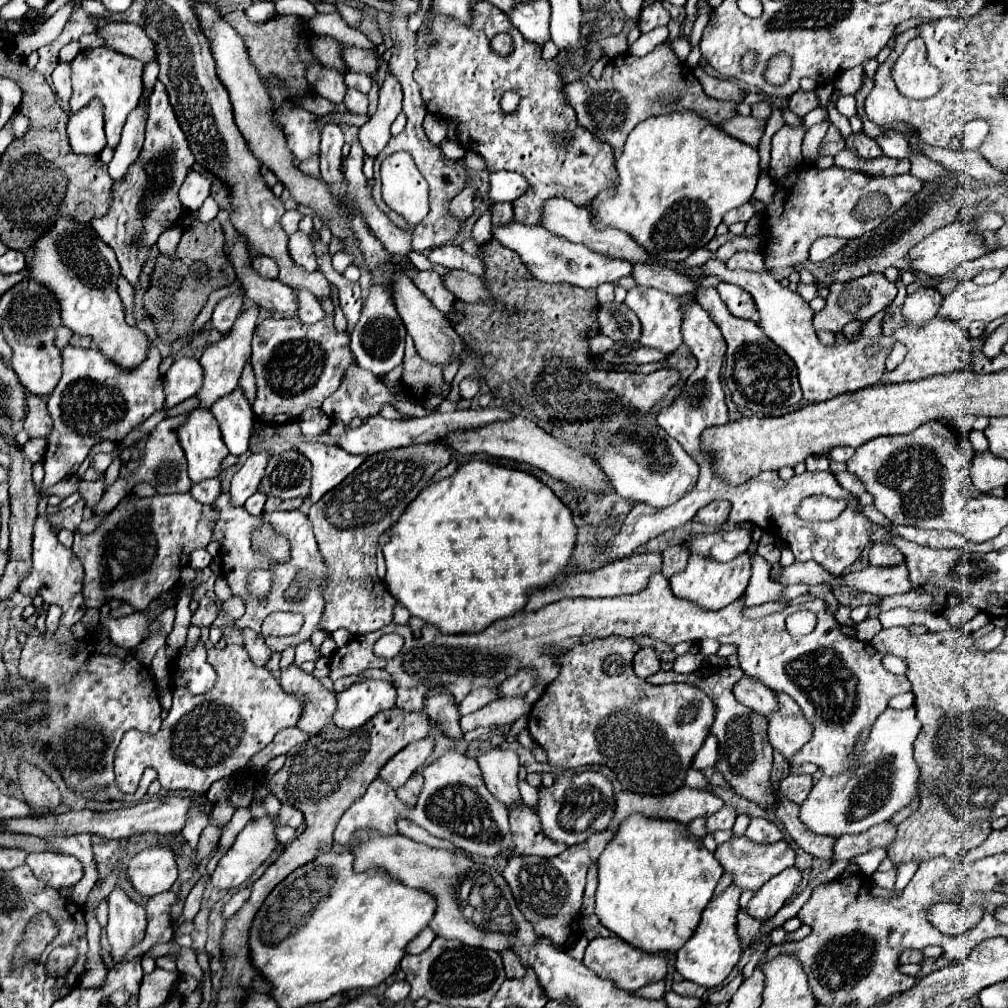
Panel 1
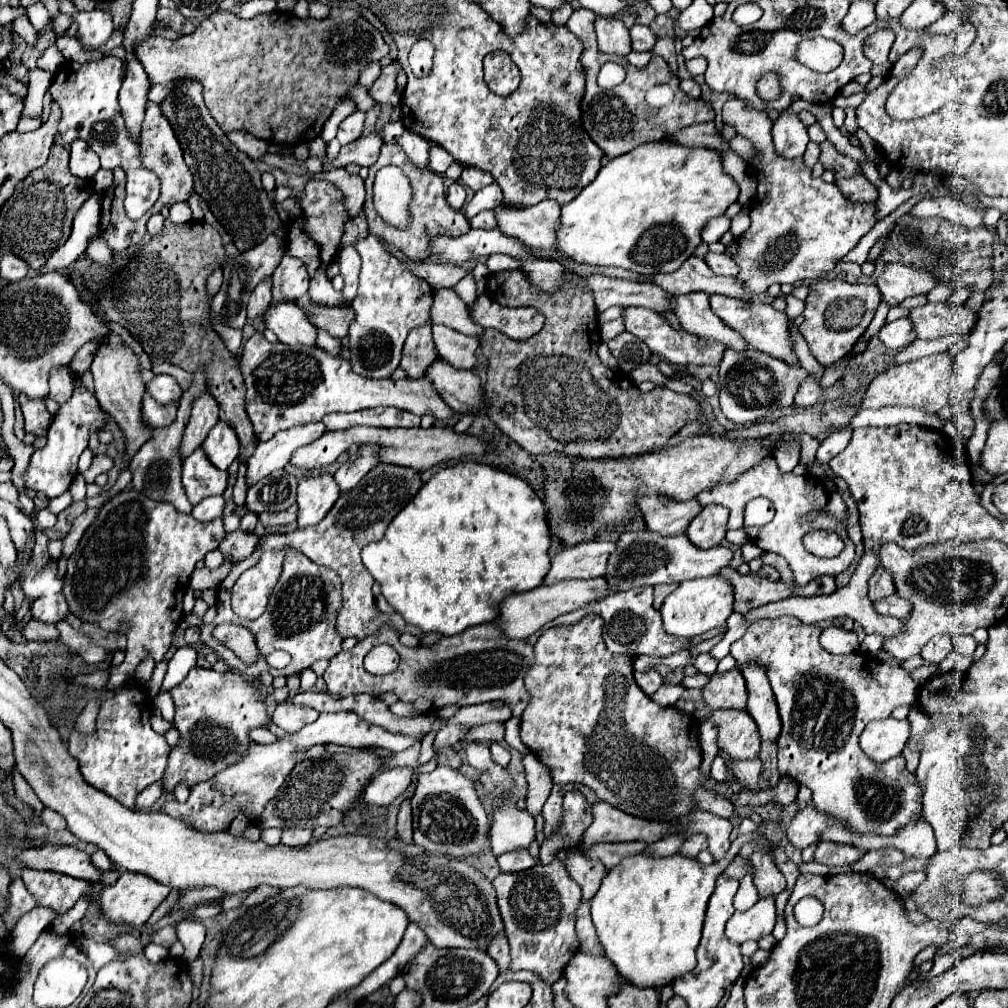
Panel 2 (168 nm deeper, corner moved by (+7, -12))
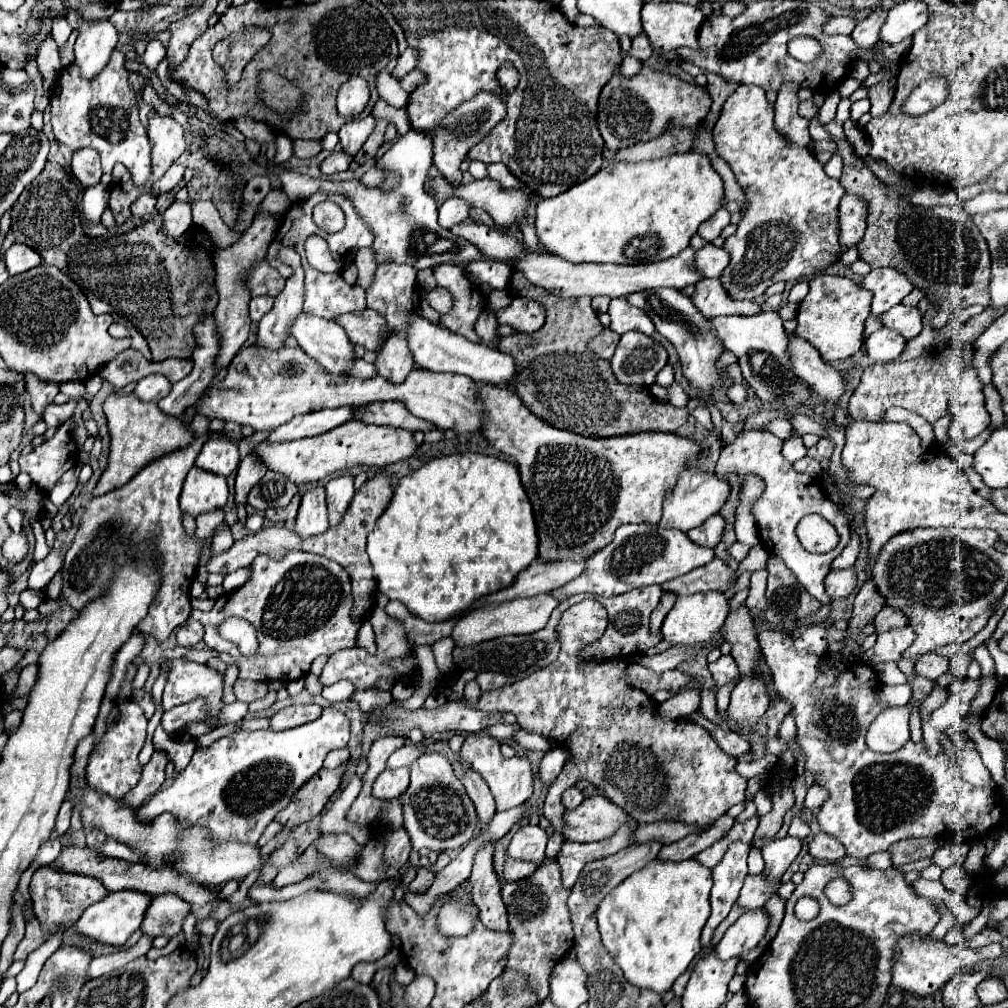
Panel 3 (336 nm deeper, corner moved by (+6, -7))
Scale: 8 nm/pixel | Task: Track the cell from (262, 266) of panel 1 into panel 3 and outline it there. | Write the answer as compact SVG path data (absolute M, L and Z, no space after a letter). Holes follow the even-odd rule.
M252 297L250 301L250 319L252 321L260 321L262 315L266 315L272 309L272 297Z

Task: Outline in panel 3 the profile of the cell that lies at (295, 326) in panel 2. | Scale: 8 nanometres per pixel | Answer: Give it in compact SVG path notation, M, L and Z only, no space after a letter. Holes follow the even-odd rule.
M302 313L292 323L290 335L296 337L298 345L326 371L344 373L344 377L348 375L348 369L356 359L354 343L336 321Z

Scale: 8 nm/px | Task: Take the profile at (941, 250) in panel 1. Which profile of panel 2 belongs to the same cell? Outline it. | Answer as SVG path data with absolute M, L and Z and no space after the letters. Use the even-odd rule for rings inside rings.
M901 262L889 264L885 272L877 278L881 298L889 306L897 306L901 300L917 294L929 294L939 284L933 270L921 270L915 266L905 266Z

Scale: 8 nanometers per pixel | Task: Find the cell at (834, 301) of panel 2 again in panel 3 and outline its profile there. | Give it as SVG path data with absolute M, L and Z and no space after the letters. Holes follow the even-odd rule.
M818 275L810 281L810 291L798 305L798 315L796 315L798 327L794 333L798 337L804 337L810 345L814 345L826 363L848 359L854 353L858 353L862 347L864 341L862 331L864 331L864 321L870 315L870 301L872 293L862 289L854 281L846 277Z

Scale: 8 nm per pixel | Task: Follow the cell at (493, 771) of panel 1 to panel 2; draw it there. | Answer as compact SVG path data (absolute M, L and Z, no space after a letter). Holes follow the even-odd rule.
M497 798L493 804L491 850L501 856L515 848L529 848L535 838L535 820L527 810L517 808L507 798Z

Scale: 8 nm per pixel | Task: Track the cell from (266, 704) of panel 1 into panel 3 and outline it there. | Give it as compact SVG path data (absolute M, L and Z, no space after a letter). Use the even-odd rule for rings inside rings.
M174 659L168 663L168 681L164 687L164 709L170 705L182 705L192 699L204 699L208 703L208 723L216 719L222 701L222 673L208 665L200 665L186 659Z

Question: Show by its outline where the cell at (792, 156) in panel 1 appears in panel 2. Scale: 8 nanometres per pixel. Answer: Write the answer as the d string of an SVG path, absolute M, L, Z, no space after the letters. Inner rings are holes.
M781 114L773 124L775 152L783 158L799 158L809 142L807 128L801 124L797 114Z

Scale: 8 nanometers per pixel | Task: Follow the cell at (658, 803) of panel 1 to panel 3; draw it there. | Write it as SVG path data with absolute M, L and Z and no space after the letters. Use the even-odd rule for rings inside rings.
M592 795L586 797L578 809L566 811L564 821L566 829L562 829L562 835L566 839L588 843L614 835L614 831L618 831L620 825L628 823L630 817L604 795Z

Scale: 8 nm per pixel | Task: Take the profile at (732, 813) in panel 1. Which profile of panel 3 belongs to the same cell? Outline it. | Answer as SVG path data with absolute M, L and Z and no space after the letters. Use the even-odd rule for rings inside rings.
M716 821L710 829L702 831L702 833L692 833L690 837L684 837L678 843L670 843L666 847L660 849L658 859L662 861L684 861L684 859L692 859L696 857L700 851L704 851L706 847L710 847L714 841L722 839L728 831L728 825L724 821Z

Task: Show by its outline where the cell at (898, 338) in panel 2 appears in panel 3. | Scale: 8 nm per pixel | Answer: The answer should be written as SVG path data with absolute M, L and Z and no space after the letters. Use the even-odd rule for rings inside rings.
M882 327L868 337L866 355L874 363L890 363L904 351L904 347L906 347L906 339L898 331Z

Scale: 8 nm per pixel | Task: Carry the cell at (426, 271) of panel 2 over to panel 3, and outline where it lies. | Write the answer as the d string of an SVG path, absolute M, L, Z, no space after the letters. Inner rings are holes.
M436 265L434 277L436 277L438 287L448 289L454 297L454 305L452 305L450 313L442 315L440 323L446 329L464 335L472 343L478 343L480 337L474 331L474 323L476 323L480 311L484 311L487 304L481 289L470 283L470 279L464 275L462 267L458 267L458 265Z

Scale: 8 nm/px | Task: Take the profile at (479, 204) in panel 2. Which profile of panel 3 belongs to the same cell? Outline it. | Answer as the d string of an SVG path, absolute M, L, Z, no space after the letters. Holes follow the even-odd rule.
M452 197L452 199L444 201L438 211L440 211L440 217L438 217L440 225L444 229L452 229L452 225L458 225L460 221L464 221L468 217L470 205L466 201L462 201L462 199Z

